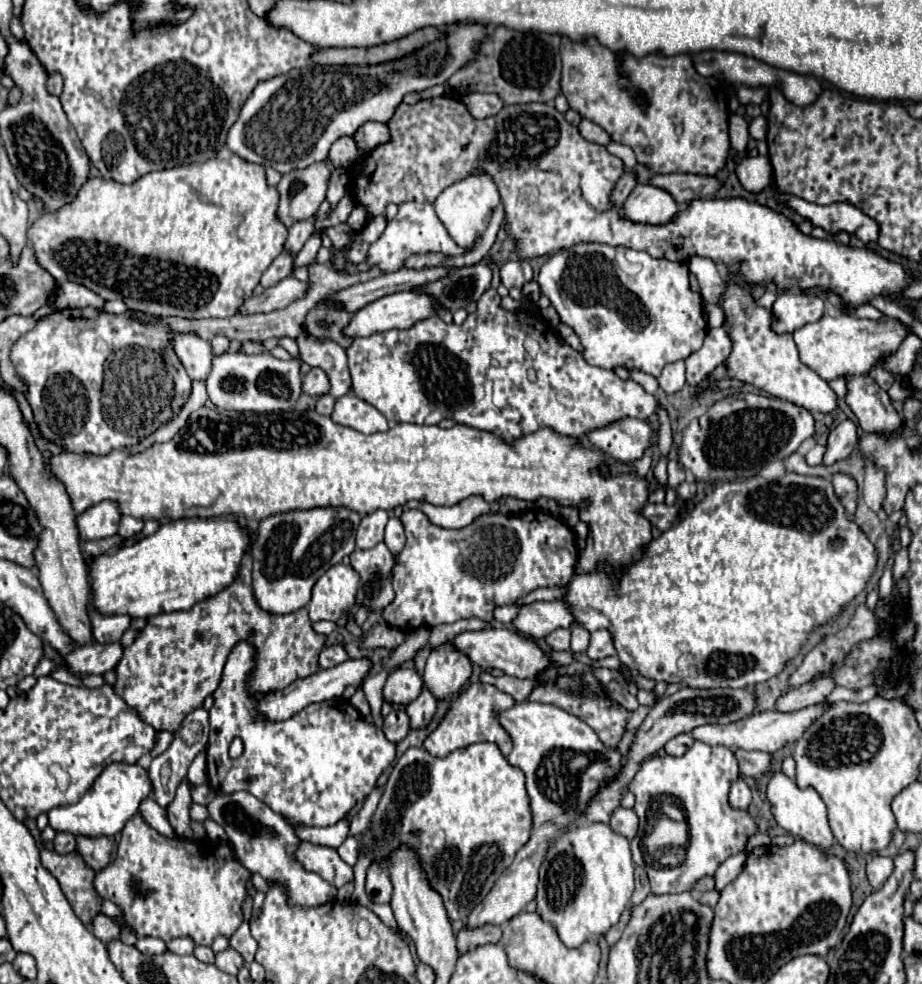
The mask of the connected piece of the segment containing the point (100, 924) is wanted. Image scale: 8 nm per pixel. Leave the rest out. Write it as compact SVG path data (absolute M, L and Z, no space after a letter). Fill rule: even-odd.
M98 915L94 917L92 921L92 933L102 941L102 943L108 943L112 939L120 939L120 933L122 933L122 927L126 927L124 923L118 923L106 915Z

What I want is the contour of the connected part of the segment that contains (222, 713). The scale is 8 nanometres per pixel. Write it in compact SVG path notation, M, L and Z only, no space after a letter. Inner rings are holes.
M248 643L236 645L232 649L220 687L214 693L214 707L210 709L210 741L206 749L208 757L208 783L216 793L234 793L234 791L250 791L262 803L266 803L272 811L286 817L288 821L304 823L304 825L334 825L344 819L350 809L364 801L370 791L376 787L376 779L382 771L396 759L396 745L392 745L382 729L366 723L366 719L352 707L352 703L344 697L322 701L316 705L308 705L300 713L296 713L288 721L270 723L256 717L256 699L246 693L246 677L254 667L254 649ZM234 737L240 737L244 743L244 753L236 759L228 755L230 743Z

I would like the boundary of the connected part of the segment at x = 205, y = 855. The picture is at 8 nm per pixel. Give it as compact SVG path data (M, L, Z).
M136 815L124 825L122 839L116 849L116 859L108 867L98 871L94 887L102 899L110 899L122 909L126 925L130 925L138 935L158 937L166 943L176 937L192 937L196 945L212 945L214 937L230 937L244 921L242 901L248 893L248 879L250 873L234 857L234 851L228 843L224 843L224 847L218 843L218 847L214 845L212 849L196 841L184 841L180 837L166 839L158 831L154 831L142 815Z

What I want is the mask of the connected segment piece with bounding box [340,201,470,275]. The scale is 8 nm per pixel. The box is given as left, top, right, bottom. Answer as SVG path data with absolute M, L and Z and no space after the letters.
M408 201L408 203L398 205L398 217L392 219L388 223L386 231L380 235L380 239L370 245L366 259L362 263L346 261L344 267L340 269L340 273L356 275L356 273L370 271L372 267L378 267L382 273L394 273L398 269L404 269L406 259L416 255L416 253L442 253L444 257L456 257L456 255L464 255L466 251L470 251L470 249L464 249L464 247L456 245L456 241L448 235L446 227L436 217L436 211L434 211L432 203Z

